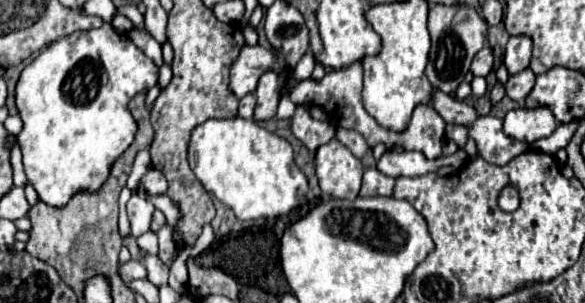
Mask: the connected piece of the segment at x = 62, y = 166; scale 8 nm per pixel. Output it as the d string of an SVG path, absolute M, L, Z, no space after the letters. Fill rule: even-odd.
M112 24L56 40L22 70L16 84L16 108L24 126L16 138L22 150L26 178L42 202L48 206L64 206L78 190L98 190L102 186L110 166L132 144L136 134L136 122L128 110L128 102L136 94L156 86L156 82L156 64L128 34L118 34Z

